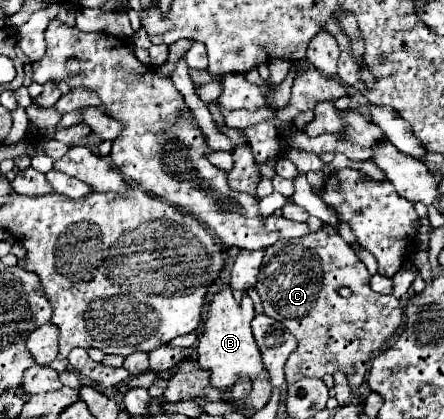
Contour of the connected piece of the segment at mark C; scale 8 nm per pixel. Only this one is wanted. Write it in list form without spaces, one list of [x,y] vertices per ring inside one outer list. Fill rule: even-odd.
[[[325,223],[315,233],[309,233],[295,241],[277,241],[275,245],[265,249],[263,265],[259,271],[257,293],[261,295],[265,313],[275,321],[281,321],[297,339],[297,349],[289,355],[285,365],[287,383],[295,383],[305,377],[321,379],[325,373],[333,375],[335,371],[347,375],[351,389],[357,389],[363,383],[373,353],[383,349],[383,343],[401,325],[401,315],[403,315],[399,299],[395,299],[393,295],[381,295],[371,291],[369,279],[371,275],[367,267],[357,259],[349,243],[345,243],[329,223]],[[343,287],[349,287],[353,291],[349,299],[343,299],[339,295],[339,289]]]

